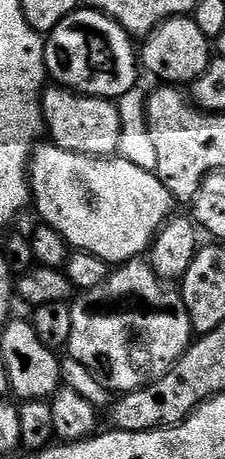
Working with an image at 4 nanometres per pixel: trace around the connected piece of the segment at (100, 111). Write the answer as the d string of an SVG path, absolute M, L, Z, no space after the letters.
M46 88L41 94L41 116L48 140L60 149L88 157L114 156L121 145L121 113L113 105L112 100L83 97L72 89Z

